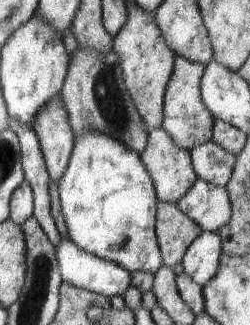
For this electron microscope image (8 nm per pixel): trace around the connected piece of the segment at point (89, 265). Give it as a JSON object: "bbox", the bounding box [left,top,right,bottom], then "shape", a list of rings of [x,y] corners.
{"bbox":[54,235,131,299],"shape":[[[60,235],[58,242],[54,245],[54,250],[56,251],[60,277],[76,288],[95,292],[96,294],[111,299],[115,295],[122,296],[122,293],[131,286],[130,271],[119,267],[116,263],[102,260],[92,253],[83,251],[83,249],[74,241],[71,241],[70,238]]]}

